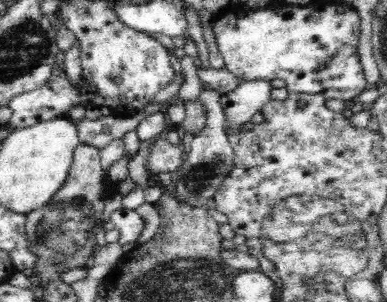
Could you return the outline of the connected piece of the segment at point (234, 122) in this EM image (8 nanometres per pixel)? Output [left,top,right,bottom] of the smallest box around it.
[220,81,271,129]

